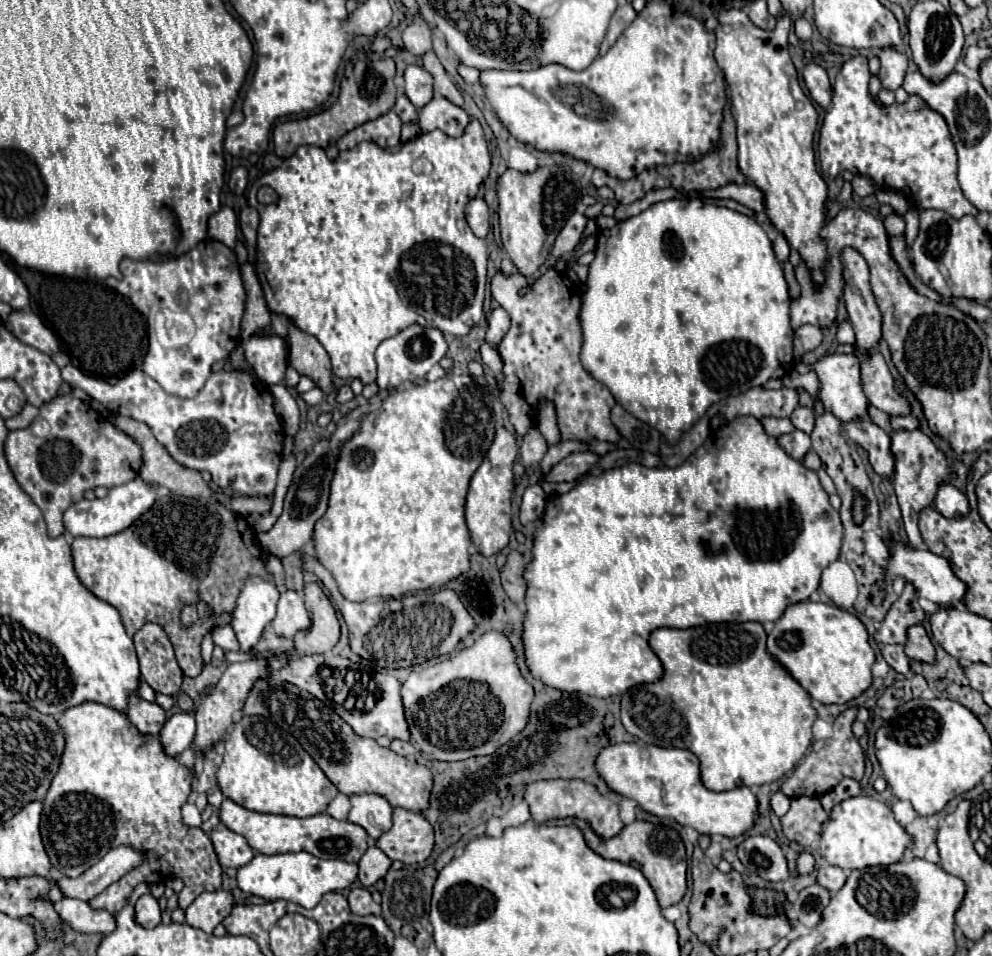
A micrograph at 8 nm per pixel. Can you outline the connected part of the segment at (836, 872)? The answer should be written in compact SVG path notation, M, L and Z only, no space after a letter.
M822 863L818 867L818 875L816 875L816 883L822 885L824 889L828 889L830 893L836 893L846 881L846 871L828 863Z

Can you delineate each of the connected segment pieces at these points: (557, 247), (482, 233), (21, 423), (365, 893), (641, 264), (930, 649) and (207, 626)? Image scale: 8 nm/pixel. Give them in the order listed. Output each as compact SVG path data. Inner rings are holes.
M574 213L566 225L562 227L562 231L558 233L554 245L552 245L552 257L566 257L574 251L574 247L578 245L580 237L582 237L582 231L586 227L586 217L582 213Z
M476 197L468 203L466 207L466 219L468 219L468 225L470 229L474 231L476 237L486 237L488 235L488 229L490 229L490 215L488 215L488 207L486 207L486 201Z
M24 405L24 409L18 415L6 419L6 427L10 431L14 431L14 429L26 429L36 419L36 415L38 415L38 409L34 405Z
M354 887L348 893L348 905L350 911L356 915L380 915L380 905L374 903L370 891L366 887Z
M668 199L650 205L646 211L642 211L636 217L630 217L626 221L618 221L612 229L600 231L596 237L596 257L590 263L588 279L586 279L586 291L582 295L582 309L580 309L580 327L582 327L582 351L580 361L596 381L606 385L614 399L628 409L634 417L640 421L652 425L660 433L664 433L668 445L678 443L682 433L686 433L706 411L708 407L728 395L738 395L746 391L748 387L764 385L768 379L784 377L792 365L792 337L794 331L790 327L790 295L788 285L782 273L782 265L778 263L772 241L764 233L764 229L748 215L742 215L738 211L706 205L700 199Z
M912 625L912 627L908 627L908 639L906 639L906 643L904 643L904 653L906 653L910 659L934 663L936 651L934 651L934 645L932 645L932 641L930 641L930 637L928 637L928 633L924 631L922 625Z
M166 495L128 529L102 539L74 537L70 549L74 571L82 585L98 599L118 609L130 637L144 623L158 623L164 627L186 677L198 677L204 667L200 641L212 631L214 619L200 619L194 627L184 629L178 617L182 607L206 601L216 615L232 613L248 575L272 579L264 567L260 545L256 537L252 537L246 521L216 499ZM248 543L252 543L252 561Z

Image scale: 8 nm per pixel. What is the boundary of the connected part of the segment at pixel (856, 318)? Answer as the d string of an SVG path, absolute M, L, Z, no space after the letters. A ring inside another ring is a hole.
M846 247L844 253L840 253L844 261L844 293L842 301L848 309L848 317L854 325L858 345L864 353L870 353L874 345L878 343L880 335L880 309L876 305L876 299L872 295L870 283L868 283L868 265L856 249Z

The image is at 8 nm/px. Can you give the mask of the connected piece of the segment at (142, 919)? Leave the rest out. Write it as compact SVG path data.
M142 895L134 905L134 921L144 927L156 927L160 923L160 907L152 895Z

